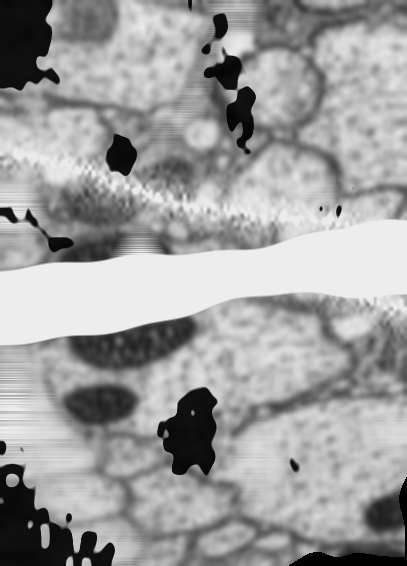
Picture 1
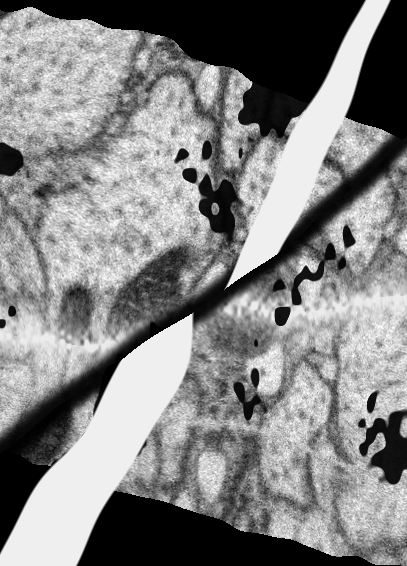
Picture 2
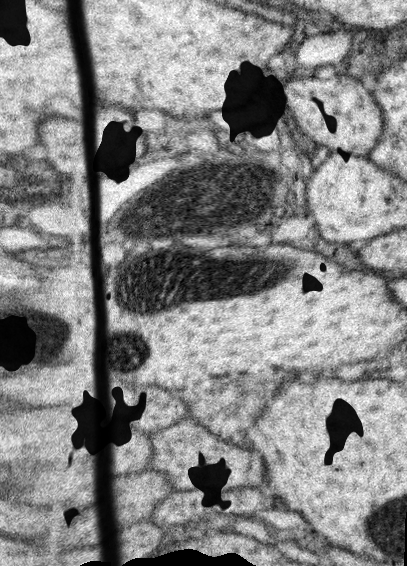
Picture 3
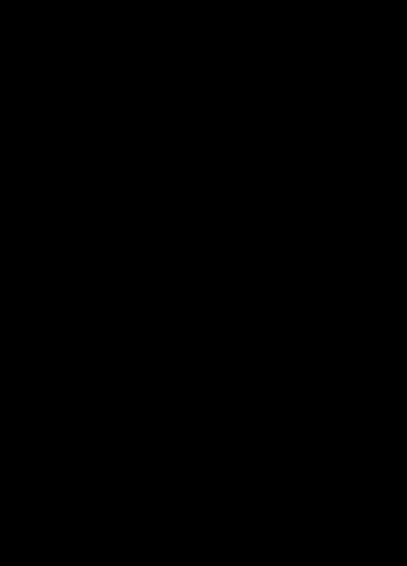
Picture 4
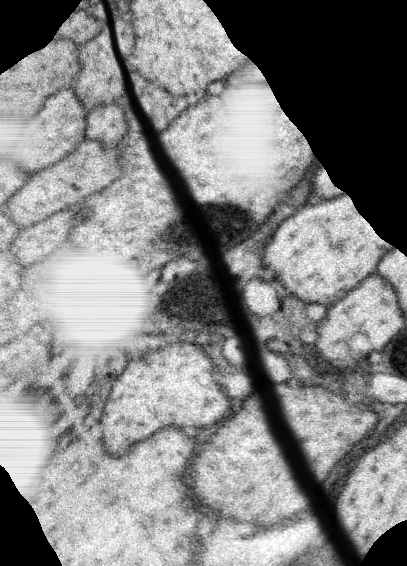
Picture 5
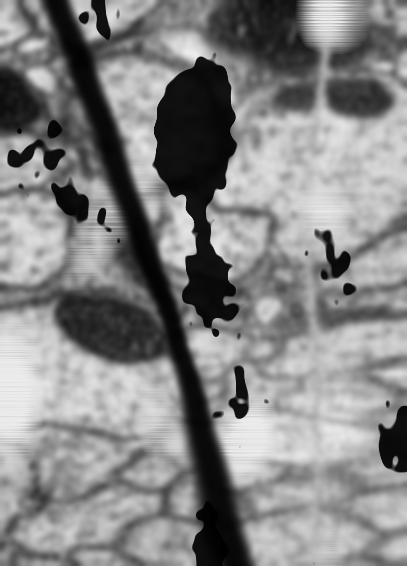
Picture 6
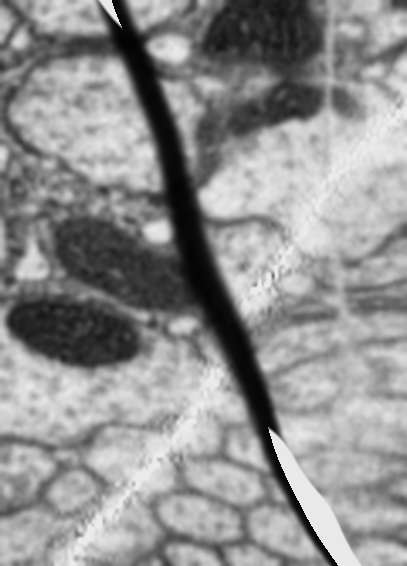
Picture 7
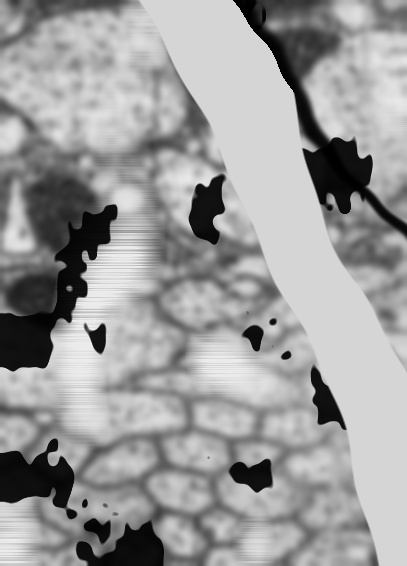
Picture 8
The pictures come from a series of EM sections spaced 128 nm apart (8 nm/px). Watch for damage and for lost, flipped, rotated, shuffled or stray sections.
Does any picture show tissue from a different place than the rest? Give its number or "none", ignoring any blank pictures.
none

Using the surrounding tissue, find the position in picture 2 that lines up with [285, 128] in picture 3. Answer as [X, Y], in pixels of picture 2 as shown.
[329, 238]

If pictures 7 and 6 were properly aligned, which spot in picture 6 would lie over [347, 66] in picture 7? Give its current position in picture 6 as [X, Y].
[345, 61]

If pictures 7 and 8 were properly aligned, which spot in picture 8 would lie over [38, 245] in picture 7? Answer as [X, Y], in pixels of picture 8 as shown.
[38, 216]

